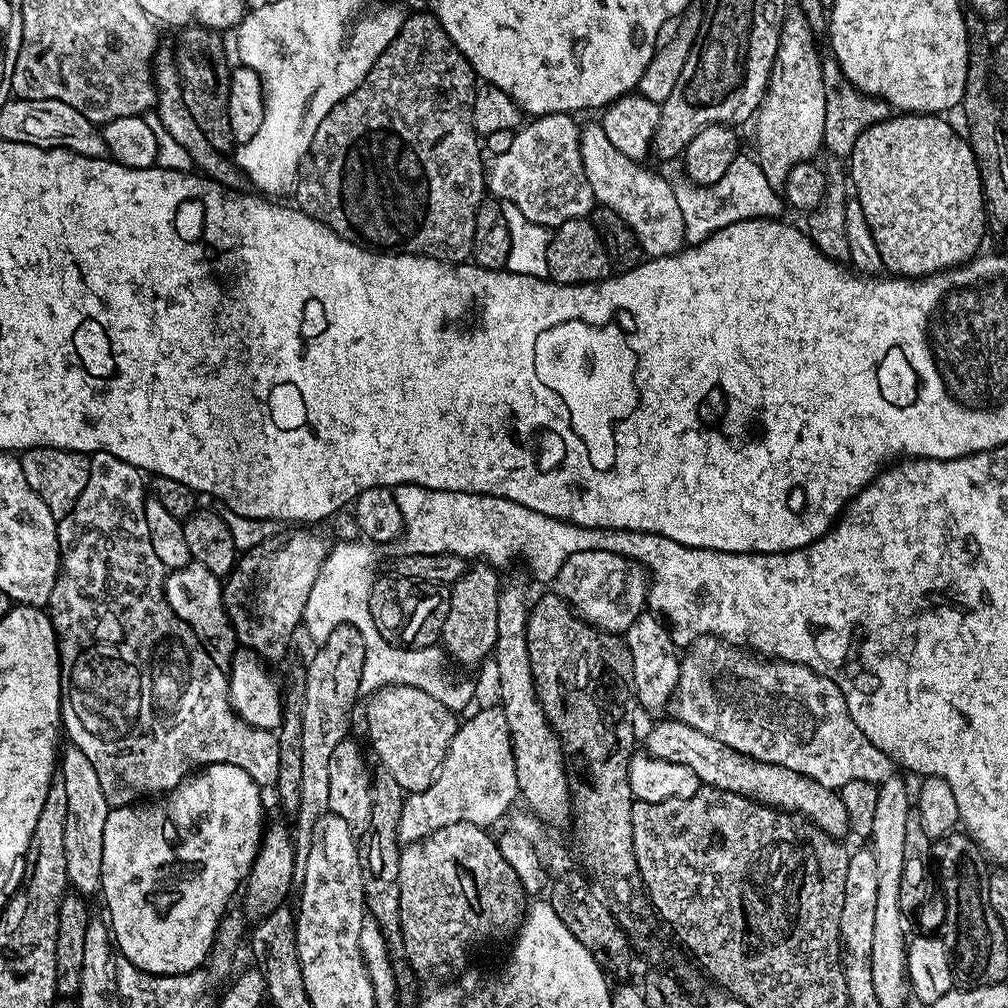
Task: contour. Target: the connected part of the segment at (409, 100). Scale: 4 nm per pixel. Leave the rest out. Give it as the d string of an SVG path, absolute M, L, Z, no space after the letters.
M427 11L424 12L416 12L405 19L404 25L400 27L400 33L376 59L370 74L366 74L364 81L345 100L339 100L334 110L326 114L326 118L322 118L312 139L310 150L304 155L304 161L300 164L300 177L296 179L294 199L297 200L295 203L301 212L330 226L330 230L334 230L339 236L350 242L381 252L432 256L436 260L456 266L471 257L476 215L486 196L486 164L485 161L480 161L482 144L472 121L478 77L471 62L456 49L454 42L446 34L443 26L438 23L436 17Z

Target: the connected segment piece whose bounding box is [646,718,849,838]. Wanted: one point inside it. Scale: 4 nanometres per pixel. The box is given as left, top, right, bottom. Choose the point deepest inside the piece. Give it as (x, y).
(717, 766)

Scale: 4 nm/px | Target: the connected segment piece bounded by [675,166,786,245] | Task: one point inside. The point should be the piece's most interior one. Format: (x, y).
(741, 194)

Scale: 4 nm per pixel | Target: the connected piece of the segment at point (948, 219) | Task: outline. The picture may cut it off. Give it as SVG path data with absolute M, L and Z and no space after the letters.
M893 114L887 120L870 126L870 130L866 130L866 134L862 134L862 138L858 138L858 142L854 142L854 150L850 157L852 184L856 187L854 196L861 202L866 222L869 223L870 234L874 234L874 243L878 245L878 254L882 254L885 269L896 278L932 276L934 273L942 272L946 268L959 268L961 264L968 263L981 251L980 243L984 240L986 209L978 162L974 158L974 150L968 145L967 139L961 133L959 136L944 120L947 119L940 114Z

